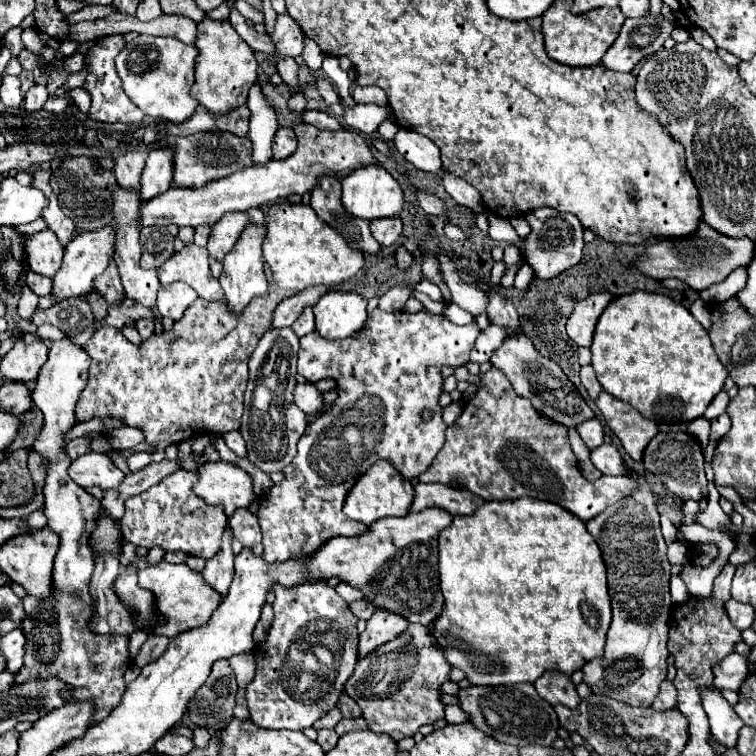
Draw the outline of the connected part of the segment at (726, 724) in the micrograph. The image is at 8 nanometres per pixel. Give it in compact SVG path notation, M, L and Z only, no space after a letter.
M715 686L701 688L701 698L703 708L709 716L711 734L715 736L717 744L721 744L723 748L737 748L737 738L743 720L739 720L739 716L733 712L733 708L727 704L727 700Z

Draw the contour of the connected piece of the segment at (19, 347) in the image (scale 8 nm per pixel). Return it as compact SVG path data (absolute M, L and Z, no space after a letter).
M17 340L15 346L3 356L1 360L1 372L5 378L15 382L31 382L37 378L39 368L47 362L47 344L33 342L25 344L23 340Z

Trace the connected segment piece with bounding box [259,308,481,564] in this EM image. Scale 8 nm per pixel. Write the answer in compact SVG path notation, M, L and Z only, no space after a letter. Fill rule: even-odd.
M375 308L373 318L369 320L369 328L361 332L359 338L343 338L343 340L325 340L319 332L311 332L301 338L299 346L299 374L309 382L317 382L321 378L335 378L339 398L333 402L333 408L325 410L315 422L309 424L305 434L297 444L297 456L283 470L285 480L275 484L261 500L259 500L259 524L263 530L263 560L267 564L279 564L293 558L307 558L315 554L327 540L335 536L361 536L369 530L369 526L349 520L343 514L343 502L355 482L379 460L391 462L403 478L413 480L423 474L437 452L445 442L447 424L441 420L439 396L443 388L443 366L461 366L469 362L469 352L479 336L477 322L467 326L453 324L447 316L435 316L429 310L421 310L417 314L407 312L381 312ZM431 410L433 418L429 422L423 420L423 412Z

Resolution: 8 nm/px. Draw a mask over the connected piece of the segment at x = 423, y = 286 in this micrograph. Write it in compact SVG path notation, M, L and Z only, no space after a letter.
M421 280L419 284L415 284L415 290L419 290L419 292L423 292L423 294L427 294L431 300L435 300L435 302L441 302L443 300L443 296L441 296L441 290L433 284L433 282L429 282L429 280Z

